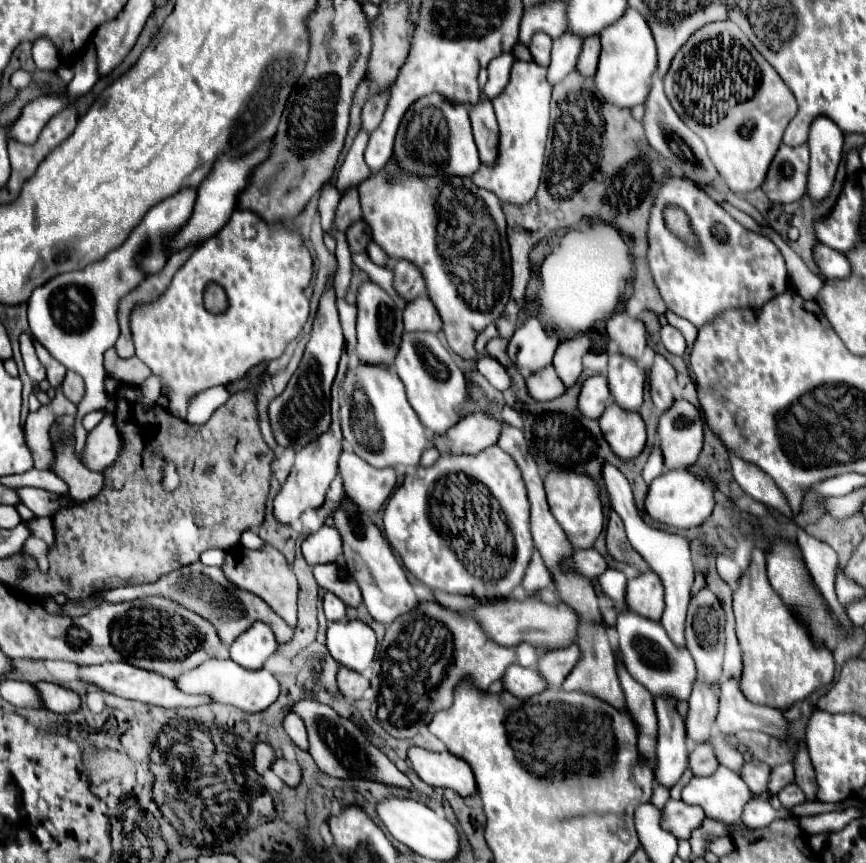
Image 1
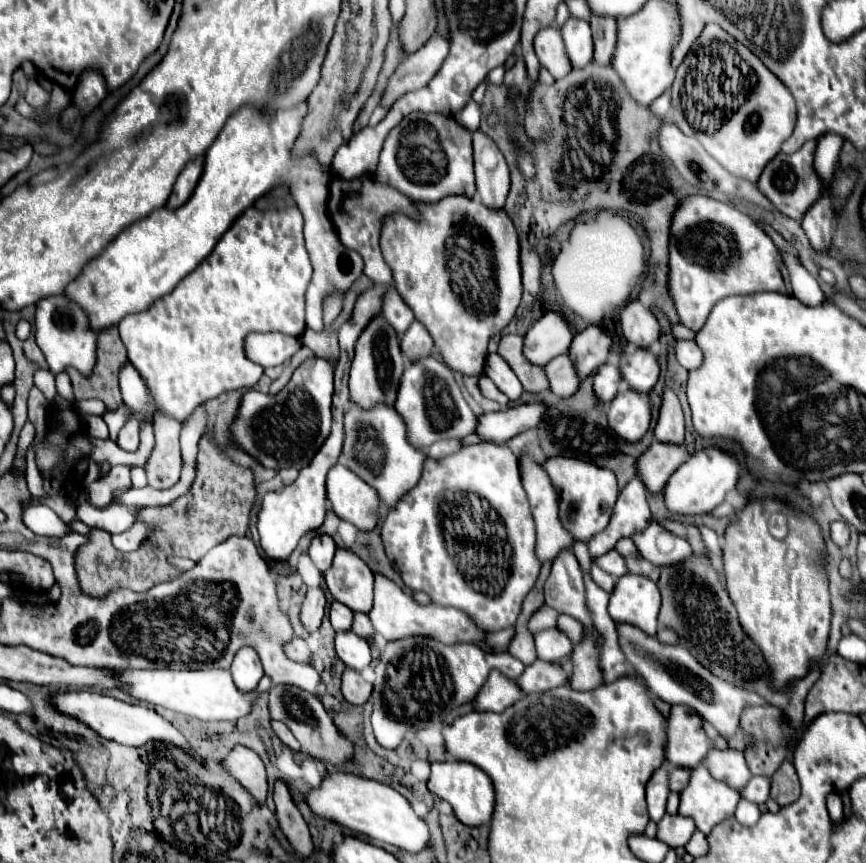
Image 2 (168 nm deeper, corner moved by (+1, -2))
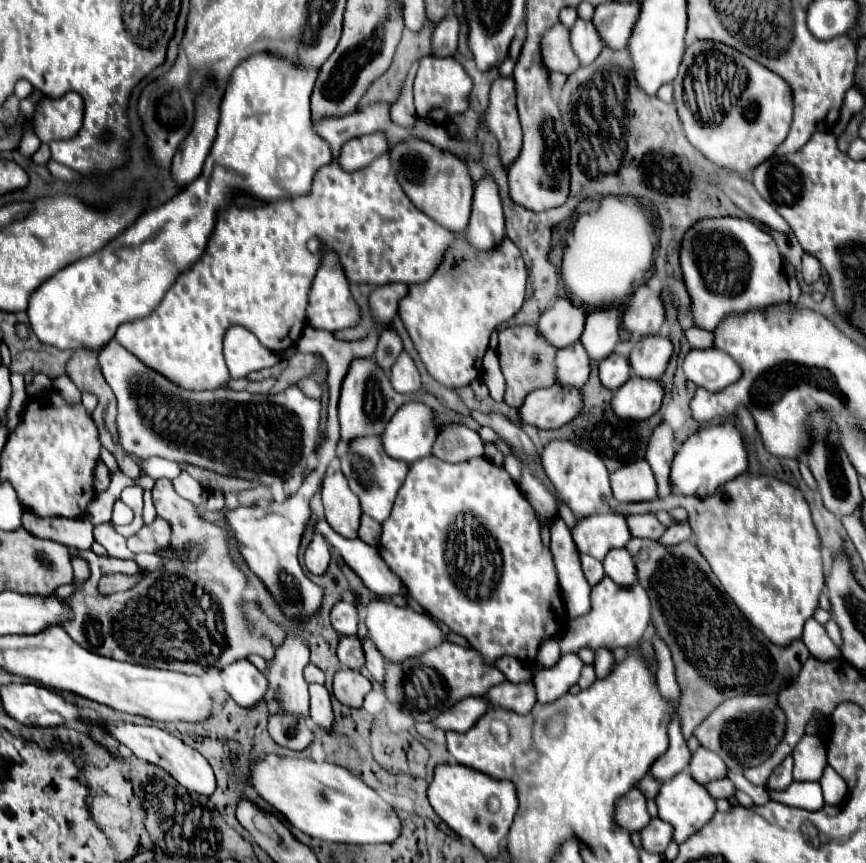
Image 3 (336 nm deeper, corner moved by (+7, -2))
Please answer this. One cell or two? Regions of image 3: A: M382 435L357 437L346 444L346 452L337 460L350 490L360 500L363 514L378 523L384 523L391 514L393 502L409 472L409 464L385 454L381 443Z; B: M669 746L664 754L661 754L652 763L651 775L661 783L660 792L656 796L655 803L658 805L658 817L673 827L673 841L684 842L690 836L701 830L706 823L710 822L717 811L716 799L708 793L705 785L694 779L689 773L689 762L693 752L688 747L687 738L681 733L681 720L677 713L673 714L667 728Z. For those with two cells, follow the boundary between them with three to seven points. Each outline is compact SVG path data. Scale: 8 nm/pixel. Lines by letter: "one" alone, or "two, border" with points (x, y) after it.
A: one
B: two, border (688, 771), (680, 771), (665, 781), (660, 782)

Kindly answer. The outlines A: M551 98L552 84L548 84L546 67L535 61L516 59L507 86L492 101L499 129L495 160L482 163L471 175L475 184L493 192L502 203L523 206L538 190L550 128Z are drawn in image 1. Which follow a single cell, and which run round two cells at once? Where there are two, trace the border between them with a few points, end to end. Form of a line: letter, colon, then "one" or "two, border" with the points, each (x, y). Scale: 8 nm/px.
A: one

